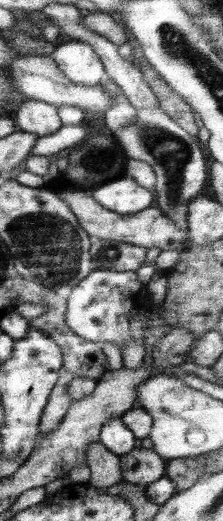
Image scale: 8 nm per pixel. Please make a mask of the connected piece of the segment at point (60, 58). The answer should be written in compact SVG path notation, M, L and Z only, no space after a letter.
M67 40L57 45L50 56L64 76L75 84L95 86L103 81L103 62L92 45Z

